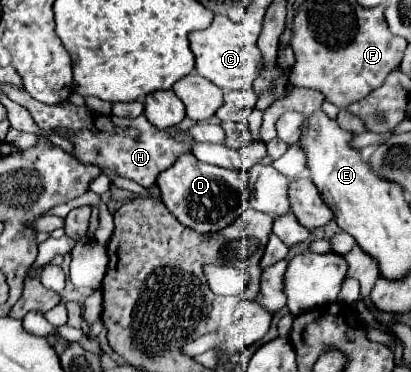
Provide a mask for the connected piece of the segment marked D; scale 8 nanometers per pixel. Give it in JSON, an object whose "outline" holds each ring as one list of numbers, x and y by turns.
{"outline":[[192,153,180,155,172,167,162,171,156,181,160,189,160,199,166,209,186,227,198,233,214,233,234,223,242,211,248,207,248,179,240,171,216,167,198,161]]}

